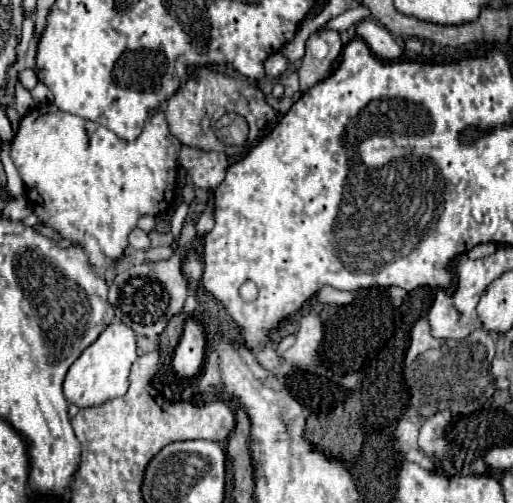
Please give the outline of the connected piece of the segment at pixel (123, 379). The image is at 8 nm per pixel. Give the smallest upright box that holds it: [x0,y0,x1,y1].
[64,320,136,408]

